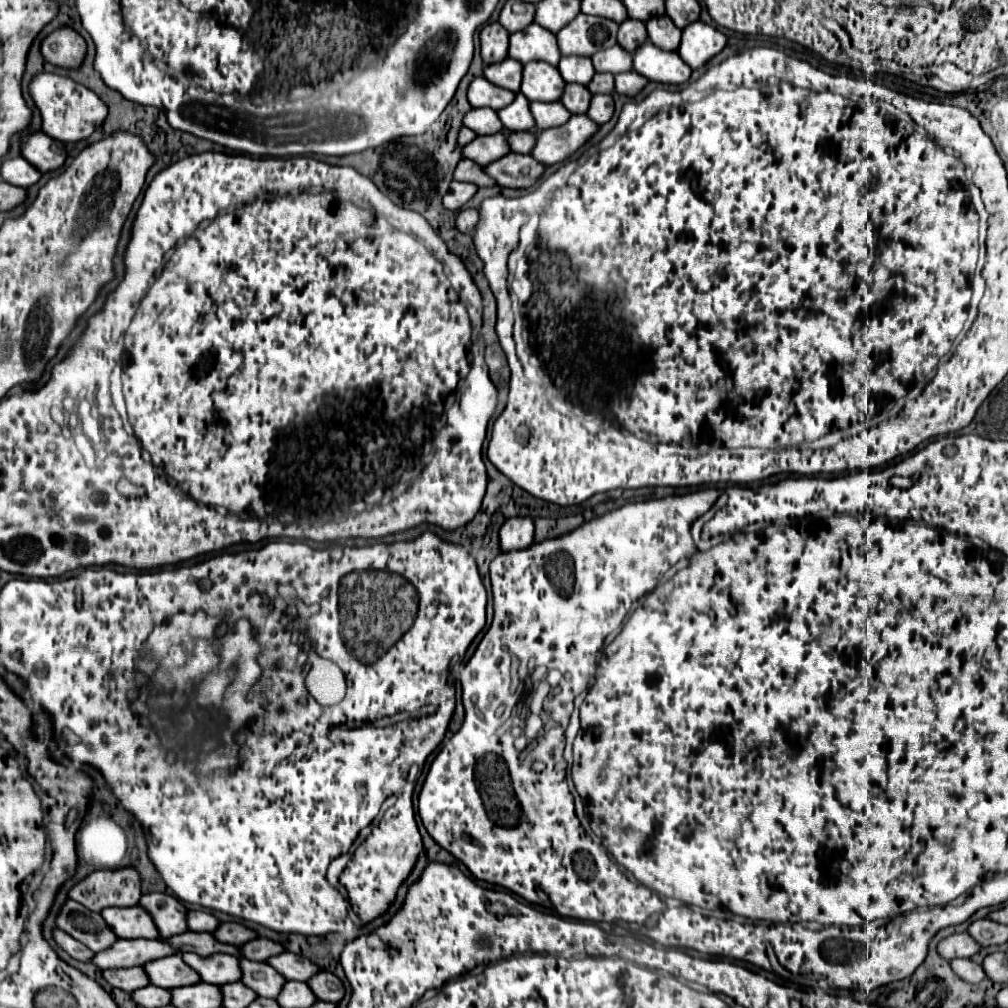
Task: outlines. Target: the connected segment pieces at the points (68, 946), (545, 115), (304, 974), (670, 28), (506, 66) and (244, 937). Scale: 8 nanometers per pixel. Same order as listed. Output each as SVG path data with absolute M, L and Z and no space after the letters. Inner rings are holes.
M53 930L53 940L71 956L71 958L75 958L75 960L83 960L83 962L89 962L91 958L93 958L93 952L87 948L87 946L83 946L81 942L77 942L75 938L71 938L69 934L65 934L63 930Z
M531 102L531 112L539 130L561 126L571 116L561 102Z
M281 952L281 954L273 956L273 958L269 958L267 962L269 962L269 966L277 968L277 972L281 976L285 976L287 980L307 982L313 974L319 972L319 966L315 966L307 958L297 956L297 954L291 954L291 952Z
M661 16L661 18L649 18L645 22L647 32L649 32L649 40L663 48L663 50L677 50L679 42L681 42L681 30L669 20L669 16Z
M505 58L503 62L497 62L497 64L489 64L485 66L485 78L499 86L499 88L505 88L505 90L511 90L511 92L519 92L519 86L521 86L521 70L523 70L523 64L513 60L513 58Z
M225 922L225 924L219 924L217 930L213 932L213 936L217 938L217 942L231 944L231 946L241 946L241 944L245 944L247 940L257 938L257 934L255 934L253 930L245 928L243 924L237 924L237 922Z

